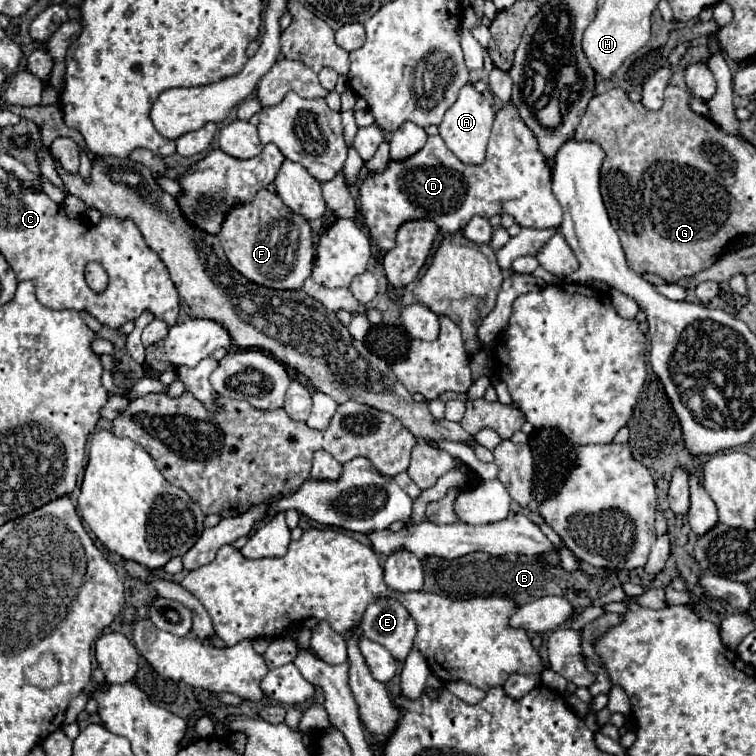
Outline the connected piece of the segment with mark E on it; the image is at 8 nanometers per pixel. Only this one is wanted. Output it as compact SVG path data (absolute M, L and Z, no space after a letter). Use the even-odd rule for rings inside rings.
M388 597L378 599L366 609L360 631L364 637L384 645L396 661L404 661L412 651L416 623L396 599Z

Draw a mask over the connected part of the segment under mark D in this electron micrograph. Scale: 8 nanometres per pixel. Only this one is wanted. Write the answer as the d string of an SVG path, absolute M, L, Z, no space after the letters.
M506 103L494 119L482 165L462 163L442 141L440 135L428 137L426 145L410 159L388 161L382 173L368 173L360 185L360 213L370 235L382 253L396 243L396 233L410 219L434 221L442 233L464 229L474 217L512 215L520 227L548 229L560 227L562 207L550 187L552 171L548 159L538 151L538 139L522 123L514 103Z

